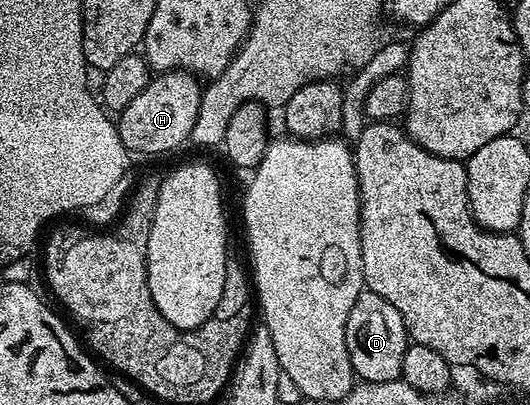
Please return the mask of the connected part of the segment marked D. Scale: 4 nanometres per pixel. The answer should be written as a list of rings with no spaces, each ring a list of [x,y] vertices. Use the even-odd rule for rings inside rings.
[[[365,288],[357,296],[353,312],[349,312],[349,320],[345,324],[345,344],[356,379],[365,382],[396,381],[401,375],[401,360],[409,345],[401,312],[397,312],[389,300],[381,300],[377,292]]]

